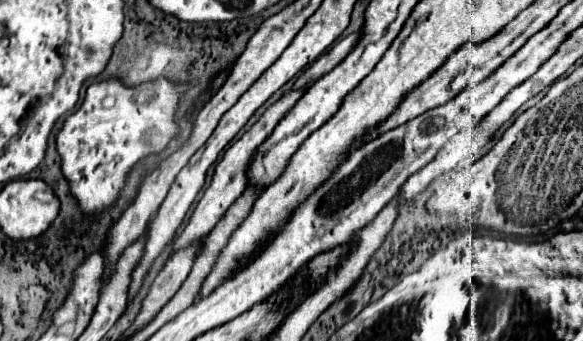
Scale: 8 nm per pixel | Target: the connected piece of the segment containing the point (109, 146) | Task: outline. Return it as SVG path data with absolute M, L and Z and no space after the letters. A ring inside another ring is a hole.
M108 80L108 82L88 86L86 100L76 112L72 112L66 118L64 128L60 130L56 138L56 148L58 148L58 154L62 156L62 172L70 182L72 196L78 200L78 206L86 214L102 212L104 208L112 206L134 162L138 162L140 158L148 154L158 154L170 142L170 138L178 132L178 126L172 120L172 114L176 110L178 98L184 92L186 92L184 84L172 84L168 80L156 80L152 84L140 84L136 88L126 88L118 80ZM106 98L110 98L110 106L104 102Z

